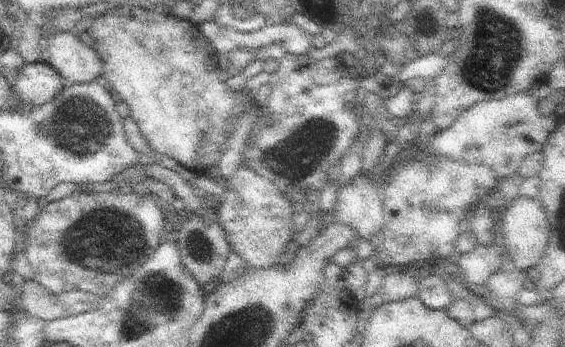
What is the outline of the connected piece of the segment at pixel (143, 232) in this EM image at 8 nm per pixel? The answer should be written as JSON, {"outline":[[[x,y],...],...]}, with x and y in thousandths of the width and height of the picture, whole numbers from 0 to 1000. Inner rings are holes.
{"outline":[[[186,548],[179,559],[147,559],[133,553],[101,582],[76,588],[62,634],[41,663],[44,669],[44,738],[55,772],[55,801],[73,818],[90,847],[112,847],[143,836],[147,847],[186,853],[207,824],[214,807],[232,795],[257,749],[288,703],[288,605],[278,588],[274,565],[246,565],[239,553],[204,553]]]}

